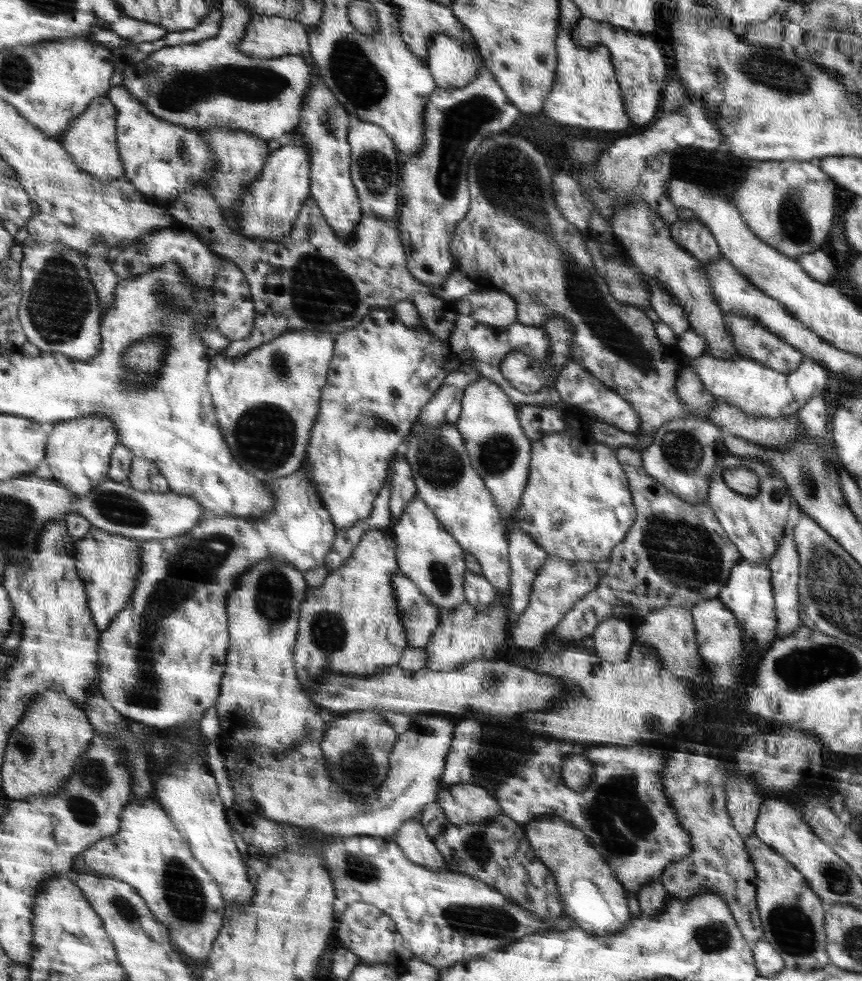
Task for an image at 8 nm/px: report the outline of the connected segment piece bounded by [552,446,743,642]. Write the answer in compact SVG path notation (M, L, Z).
M618 447L619 464L632 476L632 492L636 492L636 512L640 512L640 520L636 520L636 528L628 532L628 540L623 540L609 556L610 568L601 578L599 586L584 599L580 599L565 618L554 628L552 633L560 642L572 642L580 638L591 637L596 627L607 618L626 621L630 628L636 630L652 611L666 605L681 606L691 609L704 600L716 599L735 567L743 562L742 553L724 530L715 513L705 504L692 505L681 500L664 484L655 480L643 469L642 453L630 447Z

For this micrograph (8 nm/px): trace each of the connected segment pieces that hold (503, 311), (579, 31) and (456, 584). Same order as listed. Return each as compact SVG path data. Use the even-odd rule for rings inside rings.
M499 289L474 290L467 296L462 296L455 304L456 312L471 316L480 323L500 325L501 327L510 327L516 322L516 299L510 293L500 291Z
M588 18L580 20L579 27L571 32L571 36L577 45L584 46L586 49L596 46L608 48L621 86L624 108L627 109L628 117L637 124L638 128L642 124L647 127L648 122L658 112L658 104L660 104L664 82L666 82L666 64L664 64L662 48L654 42L653 38L650 38L648 33L632 32L632 30Z
M416 497L408 504L392 529L392 534L396 542L400 571L415 581L424 595L434 601L442 612L452 611L466 602L464 576L468 572L467 554L460 547L459 541L440 523L435 512L427 508L424 500Z

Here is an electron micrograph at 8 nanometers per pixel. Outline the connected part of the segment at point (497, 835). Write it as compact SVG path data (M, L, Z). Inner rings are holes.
M496 815L484 824L455 825L446 822L434 842L449 870L466 873L492 885L506 897L514 899L519 906L530 910L539 920L554 920L562 916L552 871L542 864L530 847L525 829L512 817Z

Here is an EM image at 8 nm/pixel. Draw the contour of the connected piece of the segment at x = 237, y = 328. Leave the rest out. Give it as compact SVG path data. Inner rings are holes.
M224 261L214 292L213 309L220 332L232 341L248 338L254 330L255 304L248 275L236 261Z

